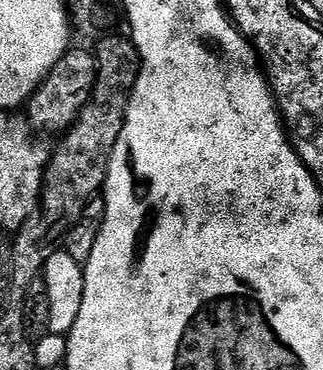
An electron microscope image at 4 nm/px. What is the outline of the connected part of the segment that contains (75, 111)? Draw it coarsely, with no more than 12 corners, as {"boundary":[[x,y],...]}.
{"boundary":[[68,48],[25,105],[40,134],[71,128],[91,101],[97,63]]}

